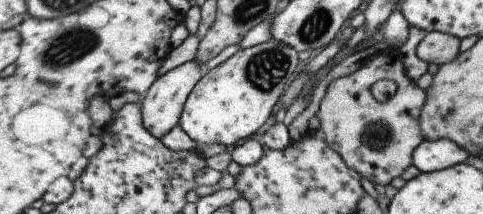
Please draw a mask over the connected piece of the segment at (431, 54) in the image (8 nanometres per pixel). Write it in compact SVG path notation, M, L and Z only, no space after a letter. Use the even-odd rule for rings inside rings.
M427 32L415 48L415 55L421 61L438 66L453 61L459 52L459 39L441 32Z

